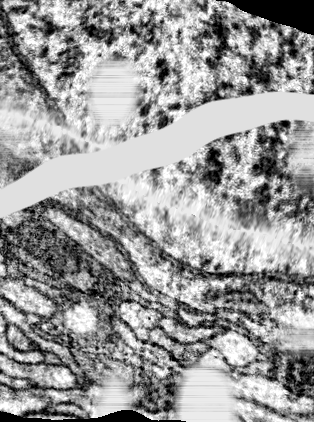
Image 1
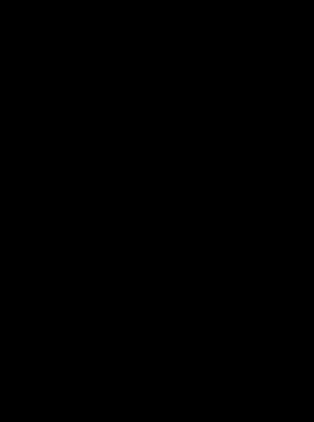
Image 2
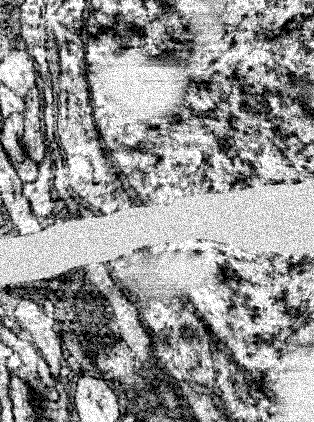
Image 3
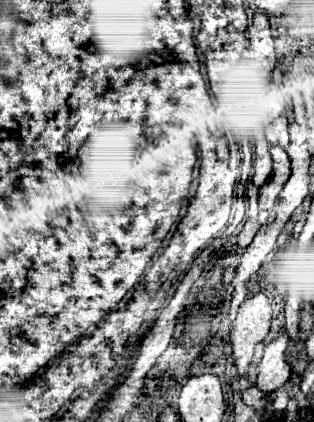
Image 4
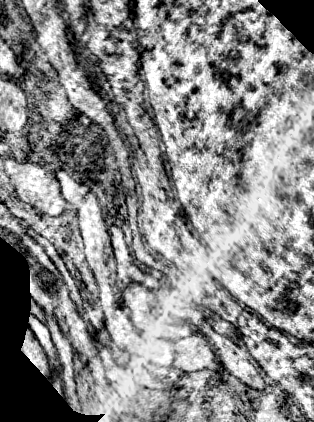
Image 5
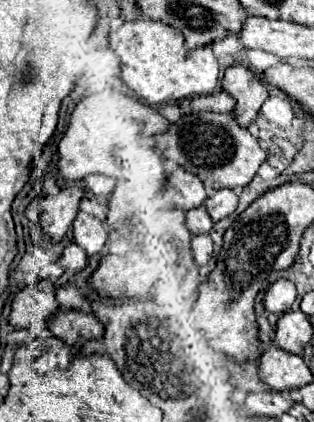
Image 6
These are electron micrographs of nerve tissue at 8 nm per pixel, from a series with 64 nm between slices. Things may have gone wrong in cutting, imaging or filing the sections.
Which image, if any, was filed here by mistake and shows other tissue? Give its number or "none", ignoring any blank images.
6

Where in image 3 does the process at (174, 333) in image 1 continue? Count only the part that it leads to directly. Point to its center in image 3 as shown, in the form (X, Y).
(33, 137)

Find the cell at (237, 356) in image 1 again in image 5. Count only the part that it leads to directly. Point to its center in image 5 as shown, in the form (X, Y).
(195, 354)

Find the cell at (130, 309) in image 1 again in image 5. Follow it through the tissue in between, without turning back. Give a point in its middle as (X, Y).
(127, 271)

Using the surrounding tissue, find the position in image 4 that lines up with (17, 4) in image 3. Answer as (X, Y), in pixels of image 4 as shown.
(277, 37)

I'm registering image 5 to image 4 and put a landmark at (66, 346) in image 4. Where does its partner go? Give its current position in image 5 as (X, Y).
(135, 40)

